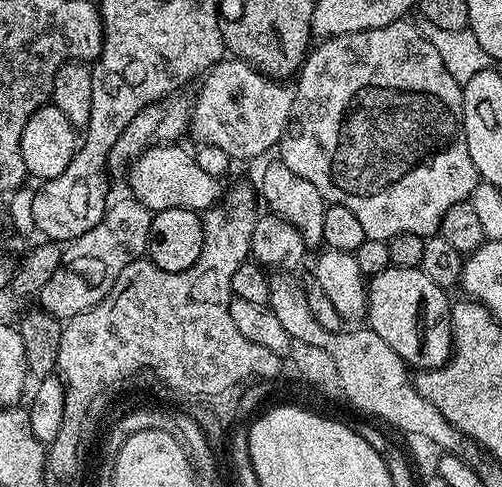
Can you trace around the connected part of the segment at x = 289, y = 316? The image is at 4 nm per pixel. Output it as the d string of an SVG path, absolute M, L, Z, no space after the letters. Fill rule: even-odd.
M273 273L269 275L269 301L268 307L275 313L275 317L282 323L283 329L287 329L293 342L306 342L309 345L317 345L320 349L335 361L337 373L339 373L340 394L357 411L362 411L362 416L372 417L382 424L390 423L397 431L405 435L418 435L429 443L434 443L445 453L461 453L467 446L467 440L460 431L419 393L414 376L410 368L379 337L379 333L368 329L362 331L328 331L315 321L315 313L311 313L311 305L307 305L304 286L297 283L296 274ZM369 415L374 415L369 416ZM385 422L385 423L384 423Z

